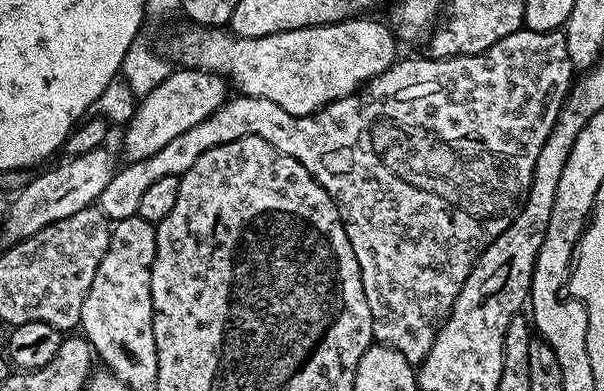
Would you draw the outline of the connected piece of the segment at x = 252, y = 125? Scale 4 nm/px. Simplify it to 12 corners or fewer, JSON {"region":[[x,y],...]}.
{"region":[[563,31],[397,59],[308,116],[233,95],[110,222],[251,136],[338,206],[375,343],[424,361],[520,213]]}

